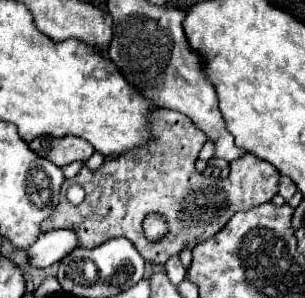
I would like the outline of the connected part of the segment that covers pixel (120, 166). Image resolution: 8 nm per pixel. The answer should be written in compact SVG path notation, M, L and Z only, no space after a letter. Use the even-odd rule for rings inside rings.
M157 109L151 129L155 133L155 141L149 147L109 157L97 171L89 171L83 165L73 179L65 179L61 187L61 201L43 221L43 233L53 229L73 229L79 235L79 247L87 249L99 247L115 237L127 237L145 261L165 265L165 261L179 255L183 247L195 247L221 231L231 215L255 209L277 195L281 177L279 171L251 153L229 163L231 173L227 179L197 173L197 145L205 143L205 135L183 113ZM75 183L85 189L85 199L79 205L69 203L65 197L67 189ZM147 213L161 213L169 223L169 233L159 243L151 243L143 237L141 219Z

